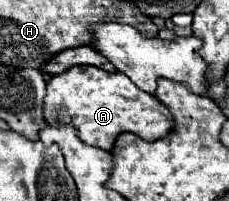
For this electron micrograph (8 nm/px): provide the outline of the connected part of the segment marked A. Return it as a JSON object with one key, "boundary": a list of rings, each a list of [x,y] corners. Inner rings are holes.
{"boundary":[[[71,67],[59,75],[53,75],[47,83],[47,95],[43,99],[45,121],[51,125],[71,125],[83,143],[109,151],[119,133],[135,133],[143,141],[155,141],[165,137],[173,127],[171,113],[155,101],[153,95],[137,89],[127,75],[107,73],[99,67]]]}

